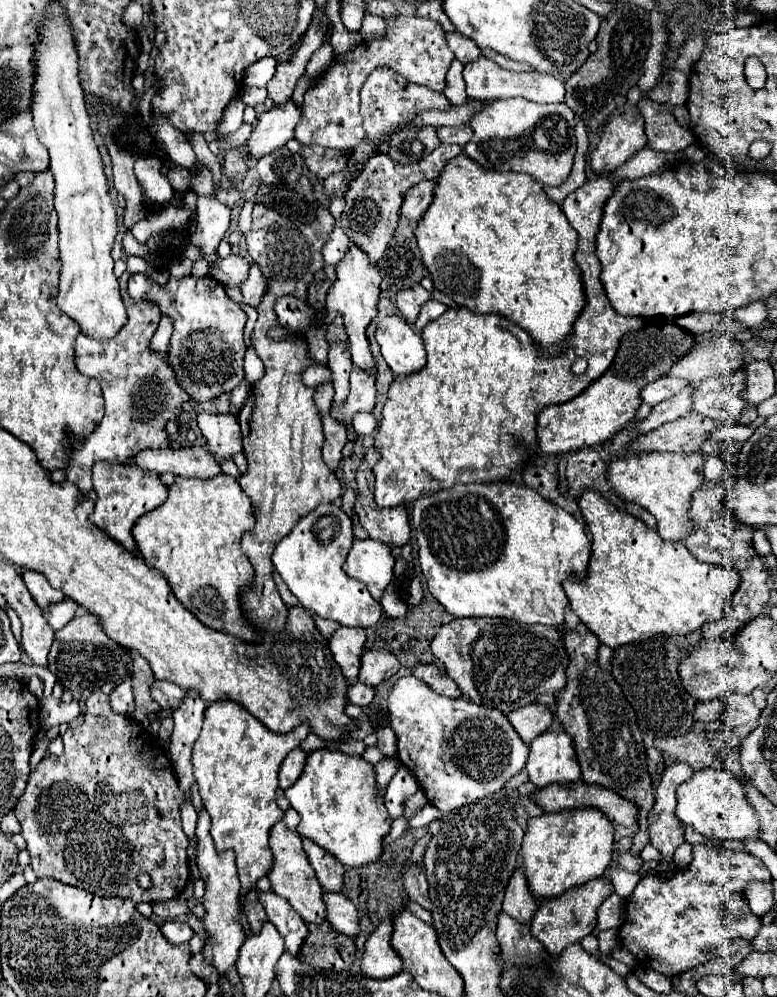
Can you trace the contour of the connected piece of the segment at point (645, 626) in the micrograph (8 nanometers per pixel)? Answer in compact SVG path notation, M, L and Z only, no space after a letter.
M584 491L578 507L586 519L588 531L592 533L592 557L586 575L568 577L564 581L564 591L580 621L592 633L596 633L604 645L620 647L632 641L648 639L652 635L686 635L694 629L700 629L704 623L722 617L732 593L740 583L740 575L736 571L698 561L680 541L664 541L638 517L618 511L598 491Z

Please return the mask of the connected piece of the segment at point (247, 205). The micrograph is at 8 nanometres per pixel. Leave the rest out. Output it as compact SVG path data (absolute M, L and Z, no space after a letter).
M246 201L243 205L242 211L239 215L238 219L238 229L242 234L248 233L251 229L252 225L252 210L254 208L254 204Z

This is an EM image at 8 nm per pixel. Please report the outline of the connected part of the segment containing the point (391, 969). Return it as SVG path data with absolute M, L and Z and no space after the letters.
M386 917L364 945L364 955L362 955L364 977L382 981L402 971L402 961L396 955L396 951L390 947L390 935L392 935L392 919Z

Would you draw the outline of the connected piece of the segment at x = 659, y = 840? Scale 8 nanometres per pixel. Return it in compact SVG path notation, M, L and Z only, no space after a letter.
M676 761L664 769L660 785L656 789L656 803L648 815L650 821L650 843L656 847L663 859L661 863L672 863L674 851L684 843L684 831L680 821L676 819L676 787L688 781L694 775L694 769Z

